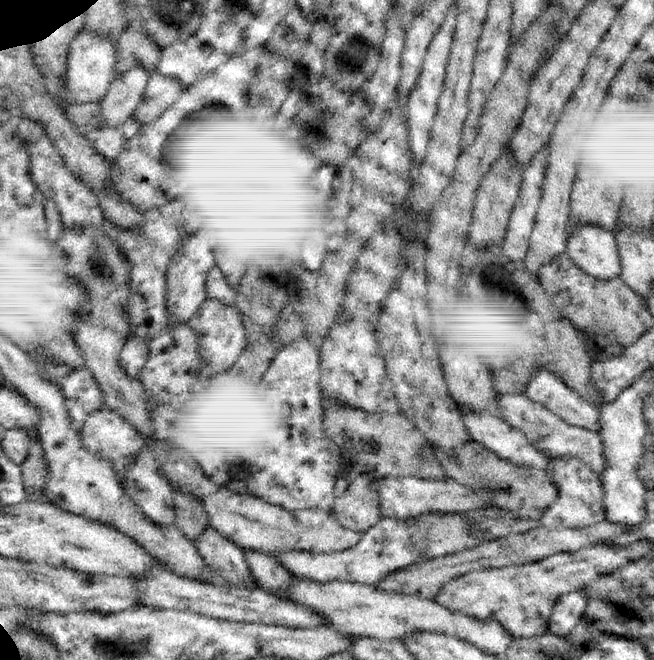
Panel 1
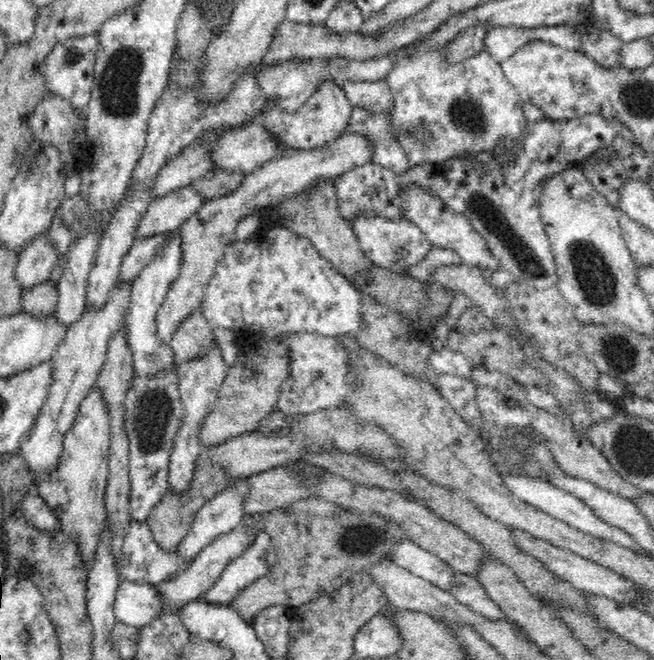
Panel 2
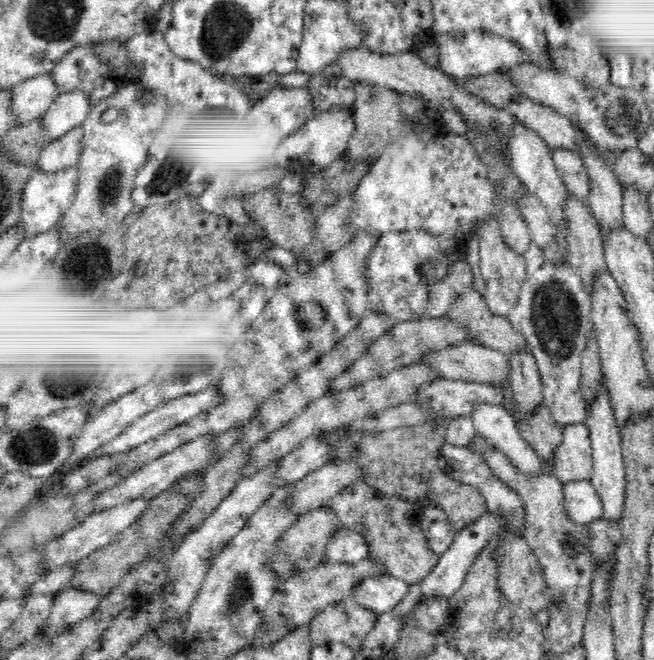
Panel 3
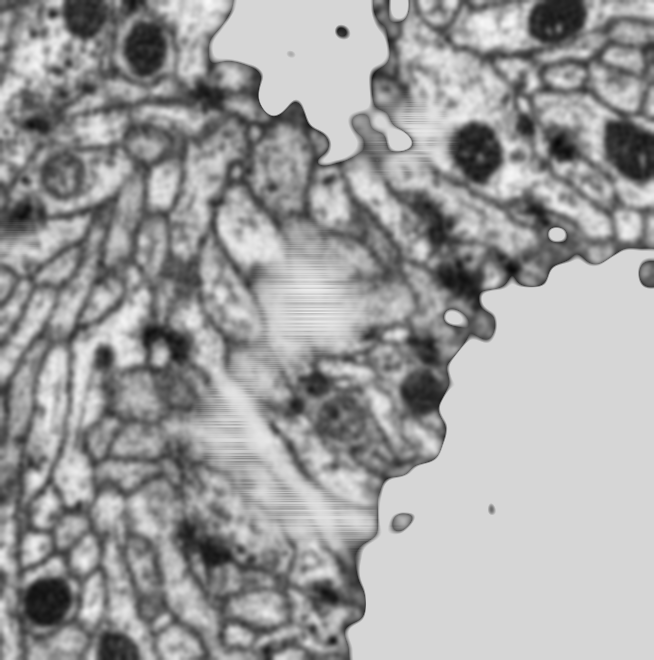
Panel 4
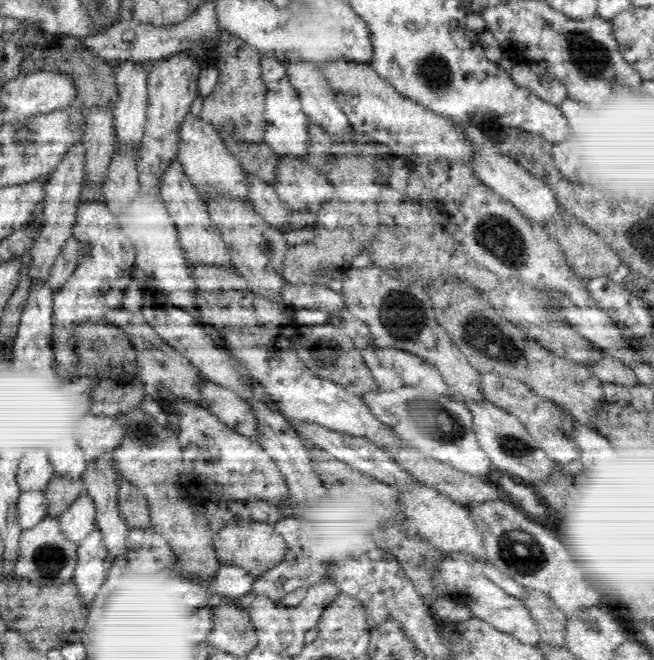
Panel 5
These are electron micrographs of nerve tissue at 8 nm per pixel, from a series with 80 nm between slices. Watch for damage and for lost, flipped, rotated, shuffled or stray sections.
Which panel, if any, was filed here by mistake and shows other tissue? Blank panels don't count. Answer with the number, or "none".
none

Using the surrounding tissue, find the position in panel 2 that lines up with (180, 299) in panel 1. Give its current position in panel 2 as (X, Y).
(441, 224)

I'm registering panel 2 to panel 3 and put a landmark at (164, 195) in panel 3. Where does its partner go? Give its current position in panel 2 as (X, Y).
(538, 280)

